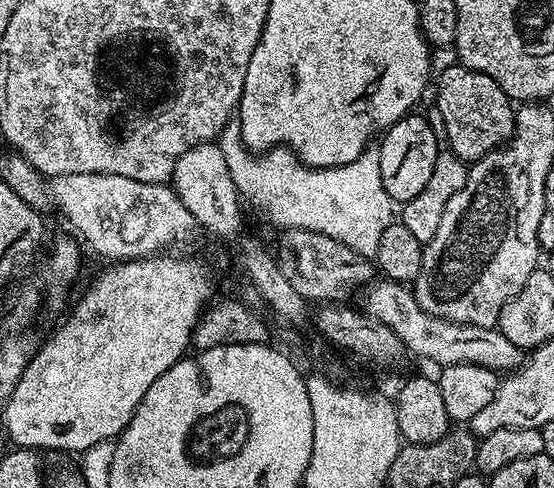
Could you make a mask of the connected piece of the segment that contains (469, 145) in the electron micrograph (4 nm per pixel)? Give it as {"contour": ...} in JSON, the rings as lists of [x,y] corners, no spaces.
{"contour":[[[453,65],[441,73],[437,83],[435,80],[434,91],[435,87],[434,109],[442,113],[443,138],[446,140],[447,150],[462,160],[475,161],[508,142],[516,127],[516,113],[513,100],[500,88],[498,81],[486,77],[486,73]]]}

